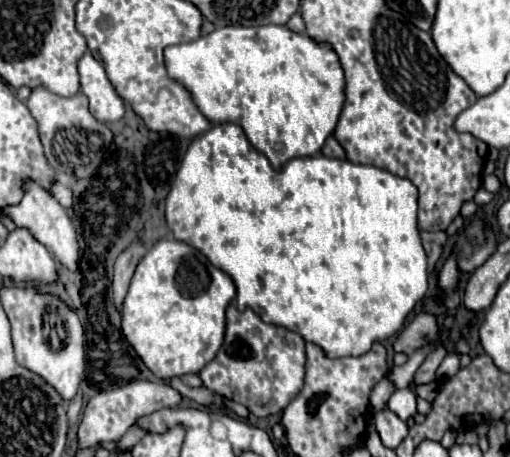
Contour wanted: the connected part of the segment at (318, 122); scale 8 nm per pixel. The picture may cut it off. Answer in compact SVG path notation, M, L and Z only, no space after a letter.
M284 25L220 27L198 41L166 47L164 63L168 75L186 85L208 121L238 123L254 149L264 153L276 171L294 157L314 157L322 151L324 141L334 133L346 99L346 81L334 47L330 47L330 43L318 43L308 35L294 33Z

